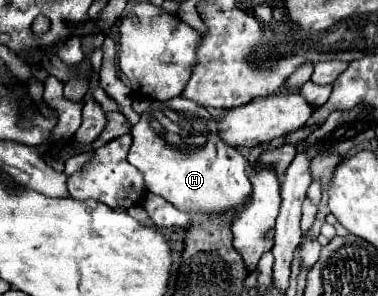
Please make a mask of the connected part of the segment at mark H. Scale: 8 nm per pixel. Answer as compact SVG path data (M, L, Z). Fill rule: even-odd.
M181 96L159 102L155 100L131 130L133 144L127 160L143 174L149 192L165 198L183 212L225 212L247 200L251 194L251 182L245 172L245 158L239 148L225 146L217 134L217 120L199 104Z

